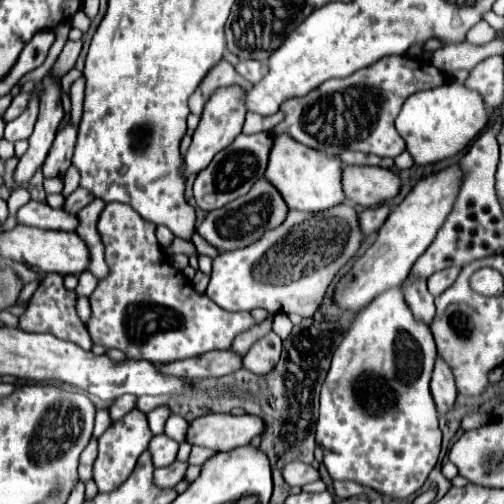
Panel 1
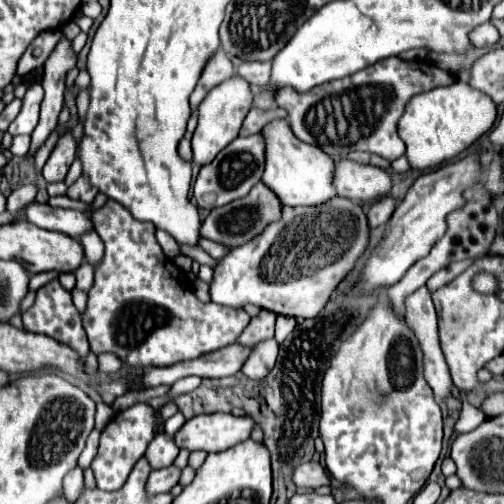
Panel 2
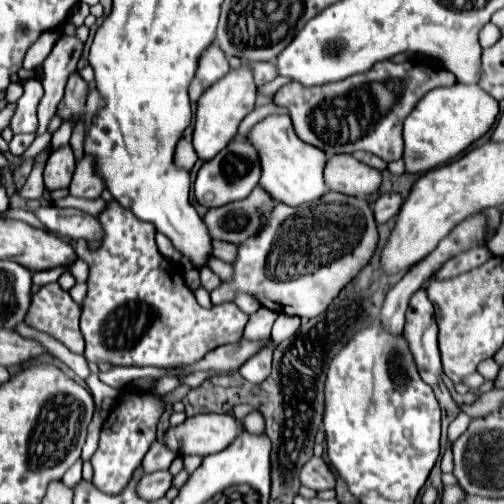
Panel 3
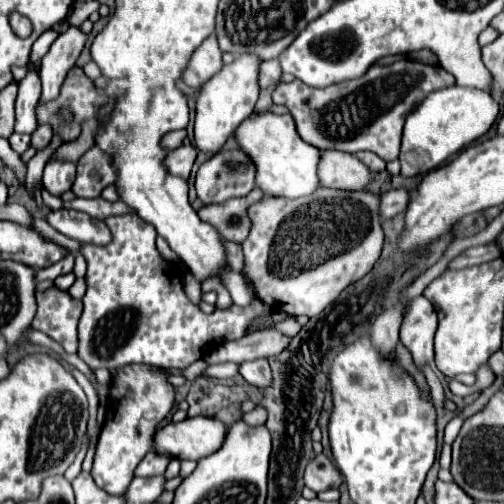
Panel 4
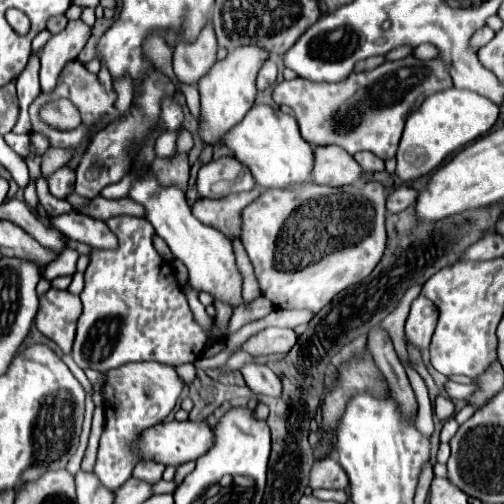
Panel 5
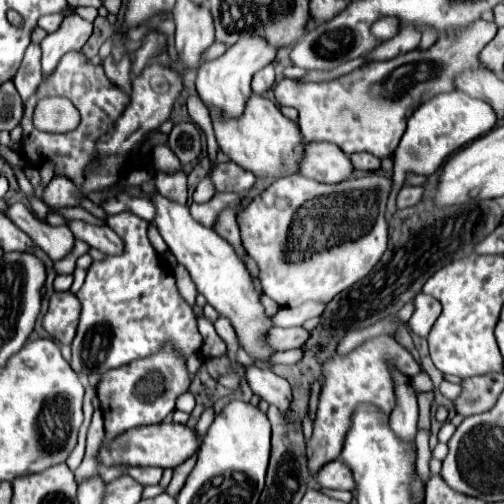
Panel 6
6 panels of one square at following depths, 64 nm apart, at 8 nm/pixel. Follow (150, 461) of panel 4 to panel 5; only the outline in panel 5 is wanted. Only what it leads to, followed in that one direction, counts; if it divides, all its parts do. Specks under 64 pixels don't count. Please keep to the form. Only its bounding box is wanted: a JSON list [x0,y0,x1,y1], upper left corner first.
[132,462,164,484]

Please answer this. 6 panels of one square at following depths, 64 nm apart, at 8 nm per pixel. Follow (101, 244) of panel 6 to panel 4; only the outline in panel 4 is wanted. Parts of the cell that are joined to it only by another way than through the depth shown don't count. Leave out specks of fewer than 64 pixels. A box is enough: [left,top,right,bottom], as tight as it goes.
[48,210,110,244]

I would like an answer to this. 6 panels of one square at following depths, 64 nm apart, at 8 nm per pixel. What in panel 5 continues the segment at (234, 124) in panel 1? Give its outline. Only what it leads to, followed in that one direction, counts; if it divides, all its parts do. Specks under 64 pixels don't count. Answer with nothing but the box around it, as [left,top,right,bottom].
[198,48,270,144]

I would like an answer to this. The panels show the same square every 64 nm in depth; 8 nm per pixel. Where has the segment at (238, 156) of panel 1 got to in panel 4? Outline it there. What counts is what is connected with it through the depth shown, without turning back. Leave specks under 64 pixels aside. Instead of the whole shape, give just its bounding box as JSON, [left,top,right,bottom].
[196,150,256,204]

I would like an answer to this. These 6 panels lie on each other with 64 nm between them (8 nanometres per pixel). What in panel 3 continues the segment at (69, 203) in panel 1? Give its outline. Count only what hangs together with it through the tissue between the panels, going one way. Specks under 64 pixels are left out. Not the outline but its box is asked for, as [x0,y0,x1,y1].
[70,156,104,198]

